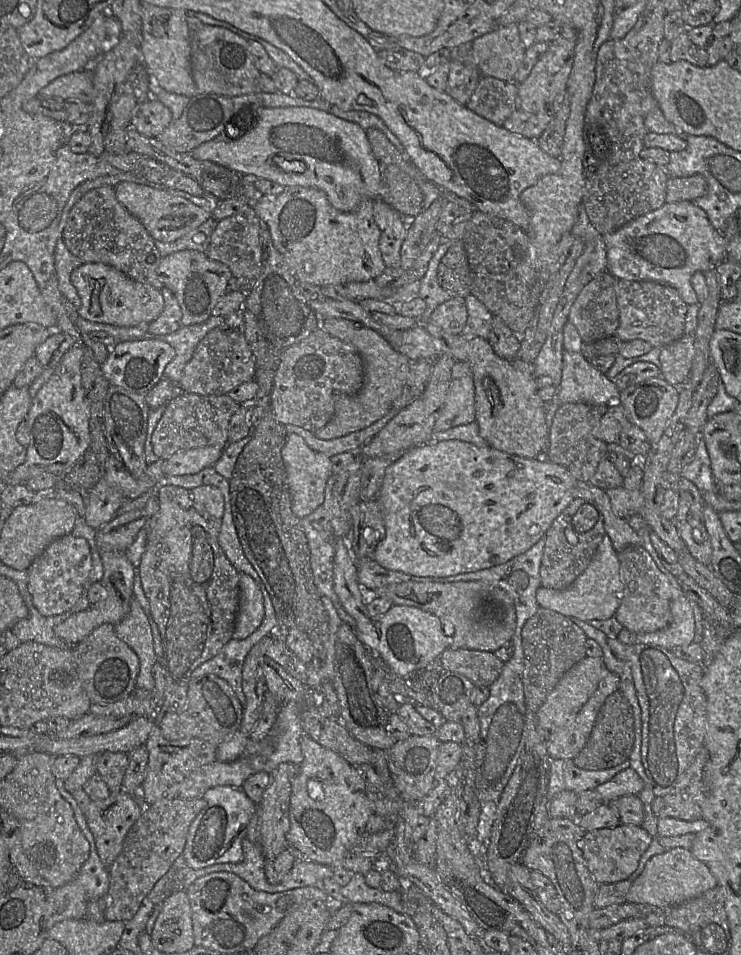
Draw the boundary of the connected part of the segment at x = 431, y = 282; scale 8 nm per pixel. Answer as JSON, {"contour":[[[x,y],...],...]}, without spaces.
{"contour":[[[443,239],[437,251],[432,256],[428,263],[425,275],[420,279],[420,290],[418,297],[426,302],[426,311],[423,317],[419,320],[428,321],[431,313],[442,303],[453,298],[451,294],[445,291],[438,283],[438,266],[441,259],[444,257],[450,246],[452,240]]]}

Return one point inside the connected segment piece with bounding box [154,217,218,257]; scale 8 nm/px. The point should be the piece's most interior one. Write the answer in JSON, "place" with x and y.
{"place":[199,239]}

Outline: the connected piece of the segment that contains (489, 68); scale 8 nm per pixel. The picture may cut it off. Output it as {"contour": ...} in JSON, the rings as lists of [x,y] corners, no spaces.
{"contour":[[[515,23],[478,37],[472,42],[472,49],[482,76],[503,81],[513,81],[526,51]]]}

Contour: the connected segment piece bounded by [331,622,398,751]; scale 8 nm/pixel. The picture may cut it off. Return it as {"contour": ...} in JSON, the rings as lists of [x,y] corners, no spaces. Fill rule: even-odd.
{"contour":[[[343,622],[336,634],[334,678],[331,683],[334,685],[339,698],[340,720],[343,725],[355,738],[371,748],[388,751],[398,740],[387,731],[391,712],[381,703],[378,692],[375,691],[375,668],[373,667],[372,653],[356,635],[355,629]]]}

